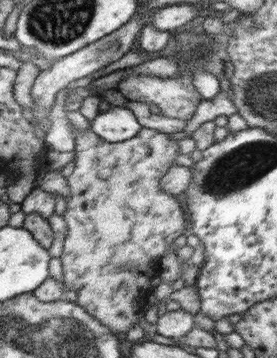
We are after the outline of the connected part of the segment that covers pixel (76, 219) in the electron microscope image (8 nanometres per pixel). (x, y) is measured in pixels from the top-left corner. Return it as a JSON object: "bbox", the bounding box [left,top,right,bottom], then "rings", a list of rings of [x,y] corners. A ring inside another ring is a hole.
{"bbox":[61,127,183,335],"rings":[[[143,127],[140,133],[124,142],[105,141],[91,128],[79,130],[73,128],[77,139],[75,167],[68,177],[71,197],[69,197],[64,218],[69,226],[61,261],[63,264],[65,284],[78,293],[78,301],[91,315],[112,329],[116,335],[126,334],[133,325],[139,323],[137,317],[137,299],[145,297],[149,291],[149,277],[155,277],[157,263],[163,255],[176,253],[177,249],[169,247],[175,237],[183,231],[183,211],[175,196],[161,191],[161,176],[169,167],[175,165],[177,141],[168,134]]]}

